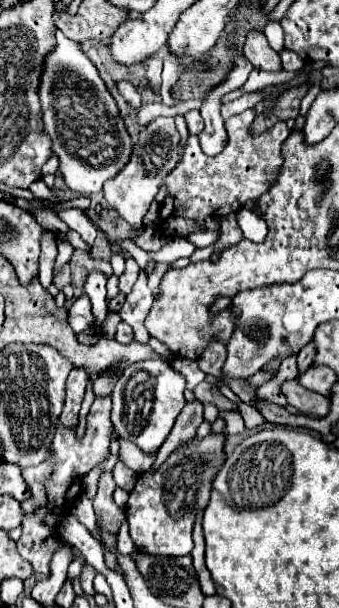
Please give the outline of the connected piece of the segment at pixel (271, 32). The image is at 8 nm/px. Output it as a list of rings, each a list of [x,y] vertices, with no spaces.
[[[269,21],[263,29],[269,45],[275,49],[275,51],[281,51],[283,49],[283,27],[281,27],[281,21]]]

